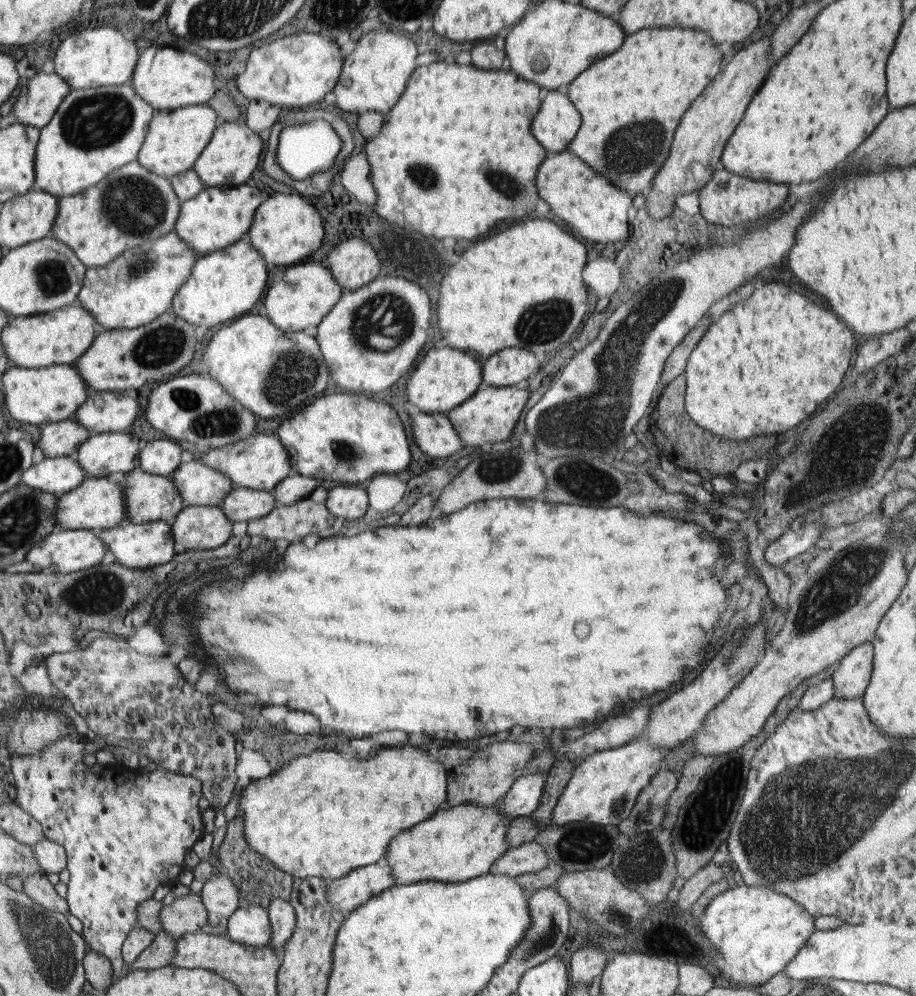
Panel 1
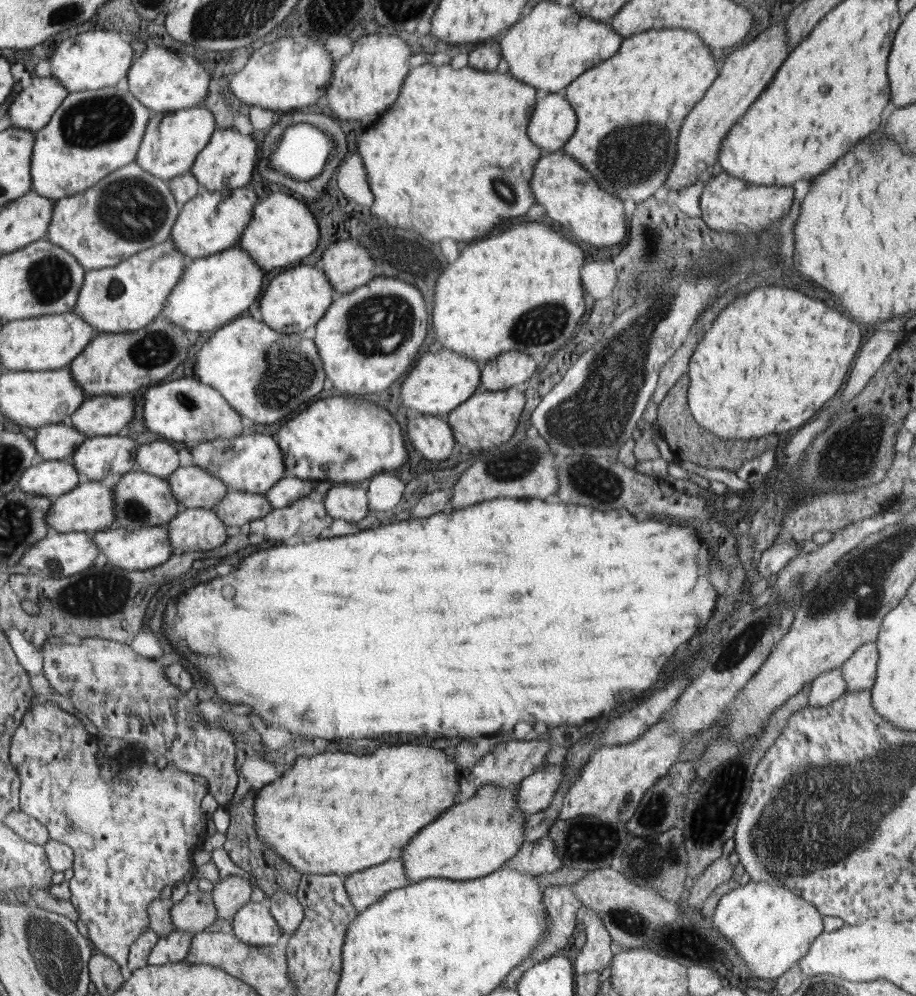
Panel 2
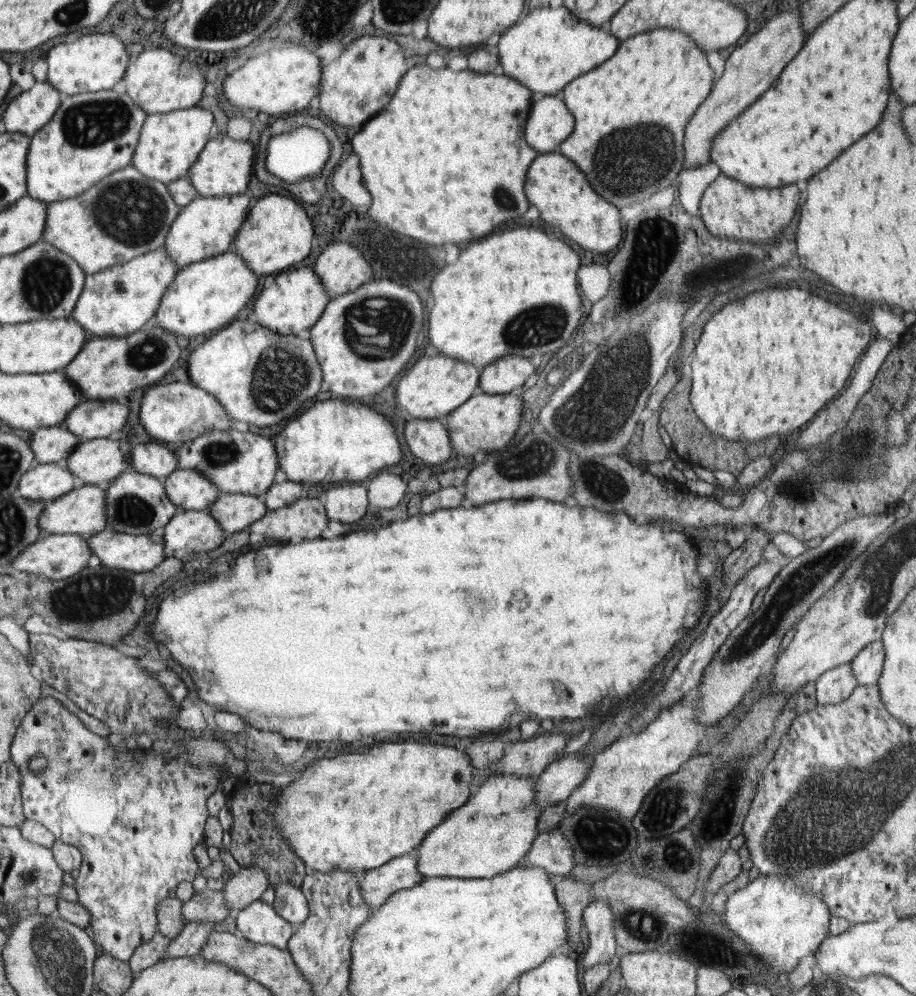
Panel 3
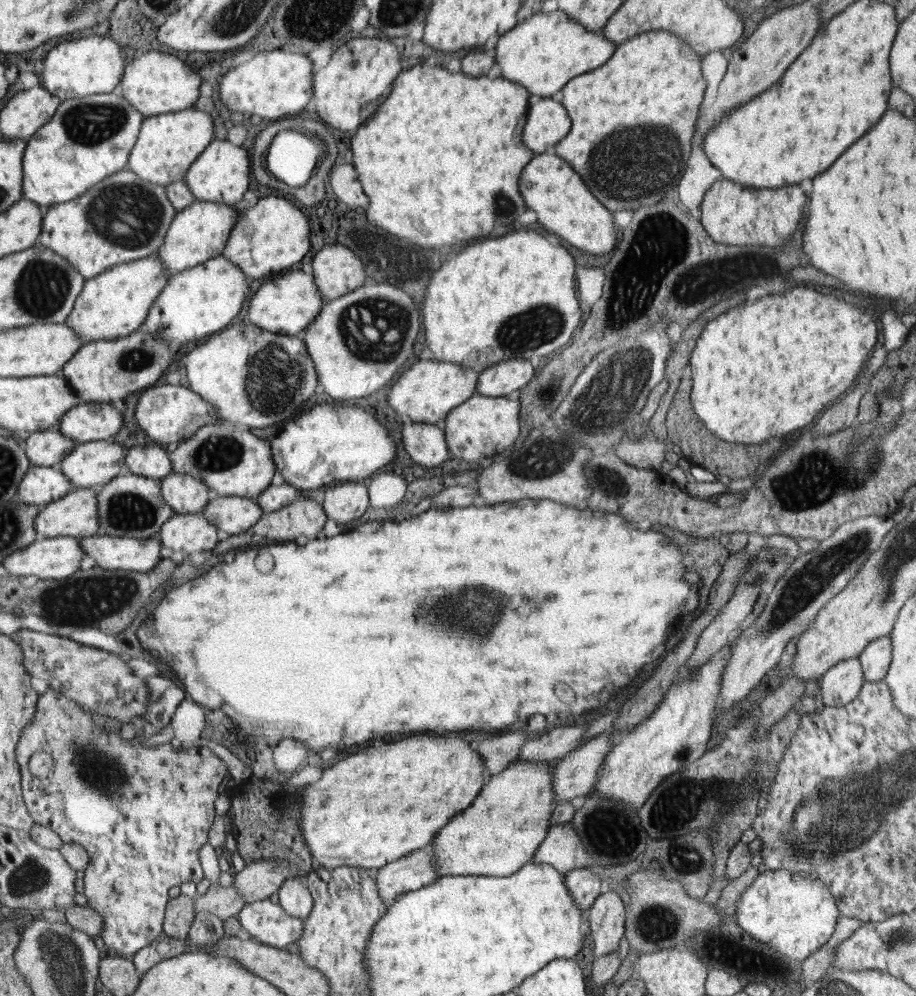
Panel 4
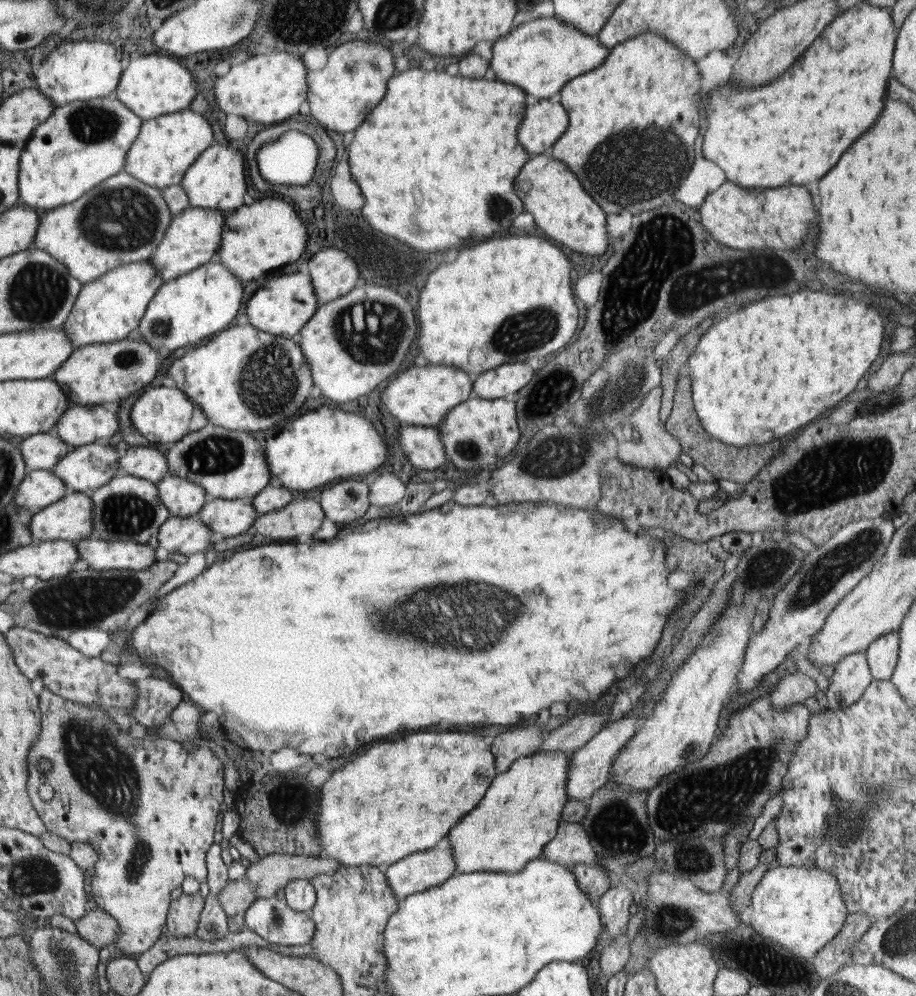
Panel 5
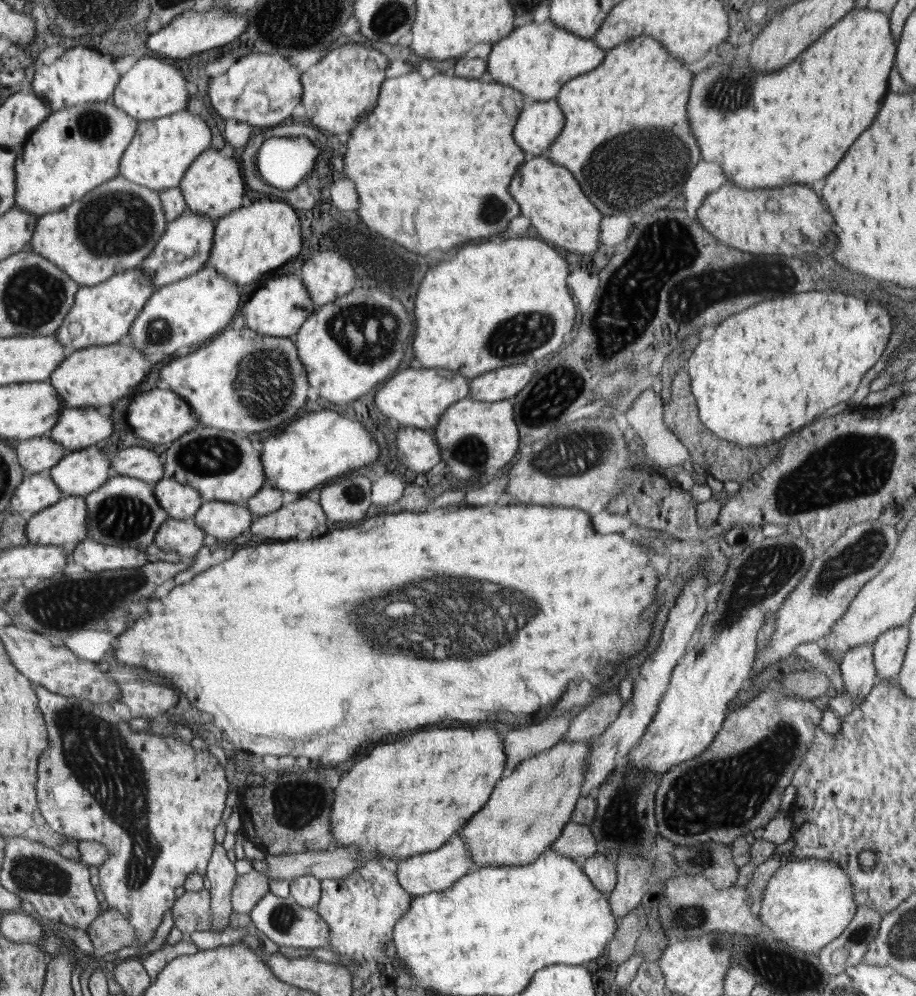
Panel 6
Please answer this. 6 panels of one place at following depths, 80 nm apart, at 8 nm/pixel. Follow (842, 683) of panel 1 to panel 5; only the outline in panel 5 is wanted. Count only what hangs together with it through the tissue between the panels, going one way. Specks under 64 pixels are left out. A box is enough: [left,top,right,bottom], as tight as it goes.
[867,631,900,680]

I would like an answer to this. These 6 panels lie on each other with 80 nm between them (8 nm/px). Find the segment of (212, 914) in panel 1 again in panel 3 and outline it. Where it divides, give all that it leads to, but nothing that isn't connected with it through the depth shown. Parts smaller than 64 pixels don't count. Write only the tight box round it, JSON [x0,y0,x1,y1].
[223,867,271,912]

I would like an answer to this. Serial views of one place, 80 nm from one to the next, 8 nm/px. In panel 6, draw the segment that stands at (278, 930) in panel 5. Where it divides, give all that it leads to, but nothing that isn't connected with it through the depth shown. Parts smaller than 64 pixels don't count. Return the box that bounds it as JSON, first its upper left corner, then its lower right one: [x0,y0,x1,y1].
[251,893,329,948]

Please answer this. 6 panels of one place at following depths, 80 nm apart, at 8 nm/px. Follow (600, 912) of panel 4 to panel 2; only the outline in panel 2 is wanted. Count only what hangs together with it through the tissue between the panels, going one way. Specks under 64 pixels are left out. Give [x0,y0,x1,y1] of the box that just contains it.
[573,908,614,976]

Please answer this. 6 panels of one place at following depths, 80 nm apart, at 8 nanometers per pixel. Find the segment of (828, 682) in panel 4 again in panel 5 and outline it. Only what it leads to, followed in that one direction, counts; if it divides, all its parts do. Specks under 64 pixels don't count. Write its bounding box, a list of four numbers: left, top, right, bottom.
[826,651,873,711]

